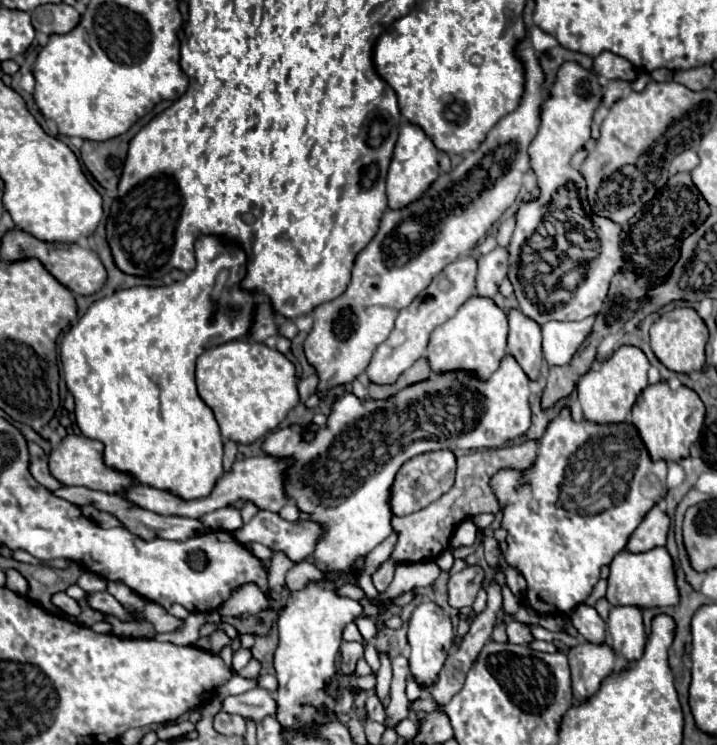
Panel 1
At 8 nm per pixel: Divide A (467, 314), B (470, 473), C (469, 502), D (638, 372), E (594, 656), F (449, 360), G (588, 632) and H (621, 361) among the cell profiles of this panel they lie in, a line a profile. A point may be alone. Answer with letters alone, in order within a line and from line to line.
A F
B C
D H
E
G

